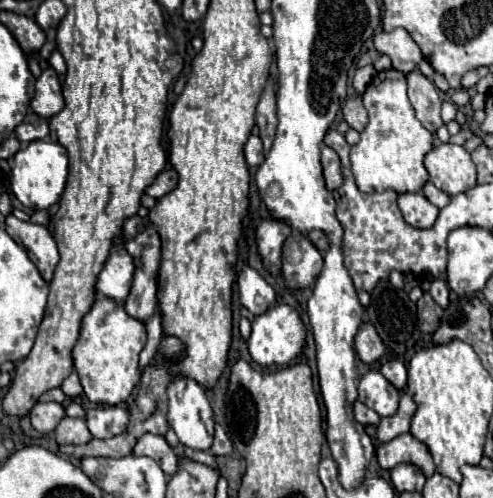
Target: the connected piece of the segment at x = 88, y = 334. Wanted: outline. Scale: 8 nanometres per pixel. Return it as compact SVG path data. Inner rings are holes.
M96 296L92 308L88 310L88 314L82 318L82 326L80 326L80 334L78 334L78 342L72 350L72 358L74 358L74 370L78 372L78 378L82 382L84 394L90 402L94 404L124 404L128 400L128 396L136 390L138 382L140 382L140 370L138 370L138 354L146 344L146 326L134 318L130 318L124 310L124 306L116 304L114 300L106 298L106 296Z

